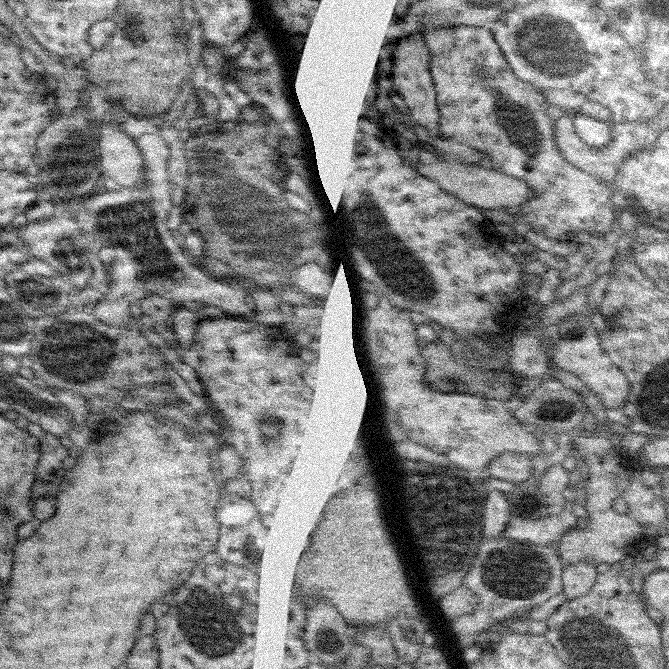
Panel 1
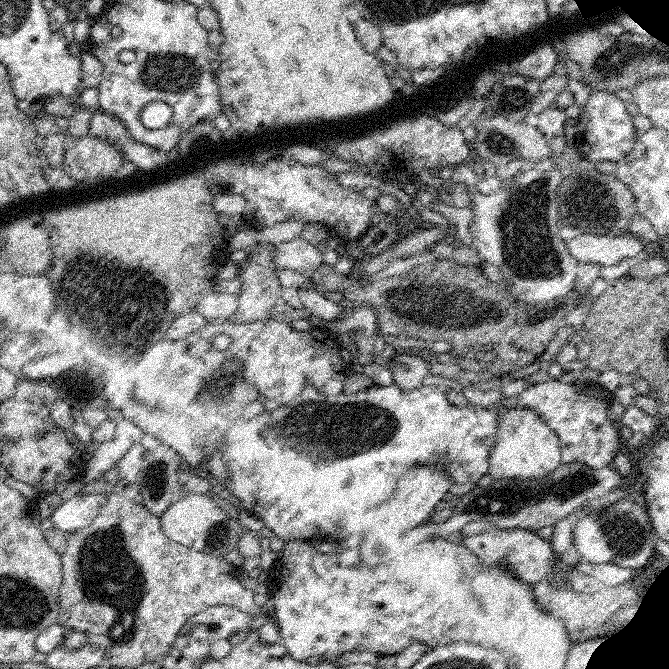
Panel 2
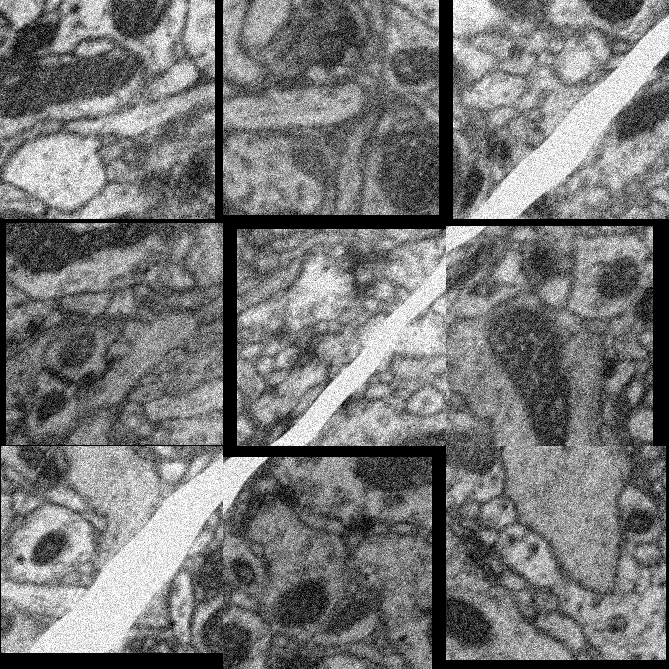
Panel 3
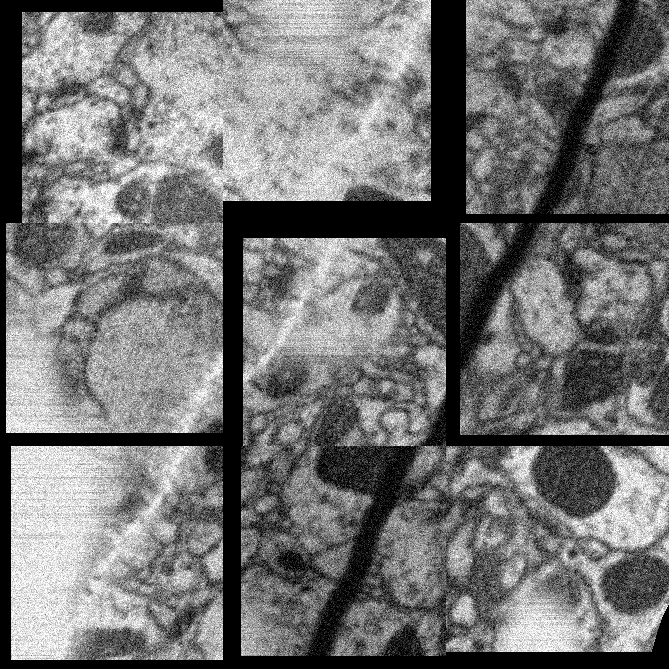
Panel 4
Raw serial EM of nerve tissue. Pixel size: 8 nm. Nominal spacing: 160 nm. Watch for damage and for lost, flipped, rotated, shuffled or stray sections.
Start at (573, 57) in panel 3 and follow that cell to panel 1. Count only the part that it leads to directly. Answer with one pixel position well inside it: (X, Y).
(663, 451)

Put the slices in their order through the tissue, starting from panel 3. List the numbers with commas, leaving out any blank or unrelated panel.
3, 1, 2, 4

